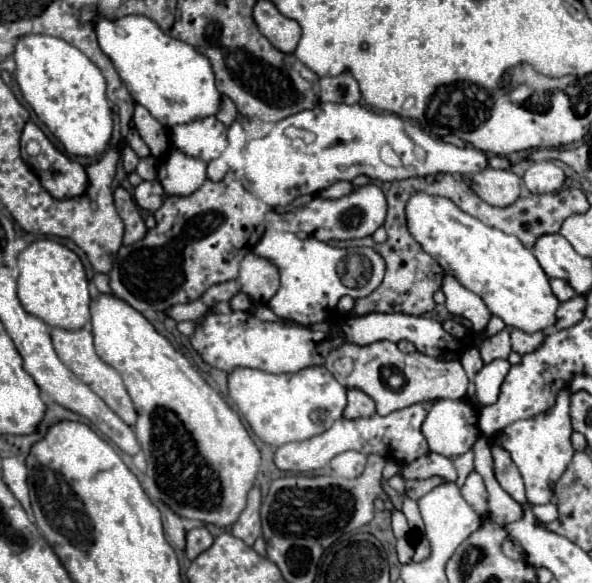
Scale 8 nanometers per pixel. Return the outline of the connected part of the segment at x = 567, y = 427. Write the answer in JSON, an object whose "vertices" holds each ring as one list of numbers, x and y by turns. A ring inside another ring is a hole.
{"vertices":[[563,388,557,398,553,408,547,412,541,412,533,418,527,420,517,420,507,426,507,430,501,430,499,440,501,444,511,452,513,462,517,464,523,480,525,480,525,490,527,490,527,500,529,504,547,504,551,500,551,484,559,480,559,476,565,472,567,464,571,462,575,450,569,442,569,436,573,432,571,422,569,422,569,396,571,392]]}

